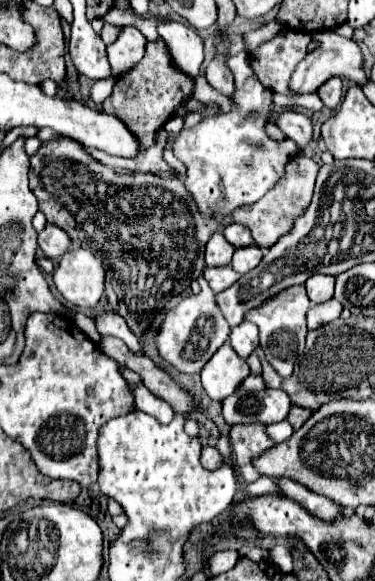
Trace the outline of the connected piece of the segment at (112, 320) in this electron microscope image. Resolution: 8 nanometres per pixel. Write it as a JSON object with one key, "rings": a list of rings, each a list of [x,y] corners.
{"rings":[[[106,312],[106,314],[100,314],[96,318],[96,328],[100,334],[112,334],[120,340],[126,342],[126,346],[134,352],[134,354],[142,354],[142,346],[138,342],[138,338],[132,334],[132,330],[126,326],[124,318],[118,316],[116,312]]]}

